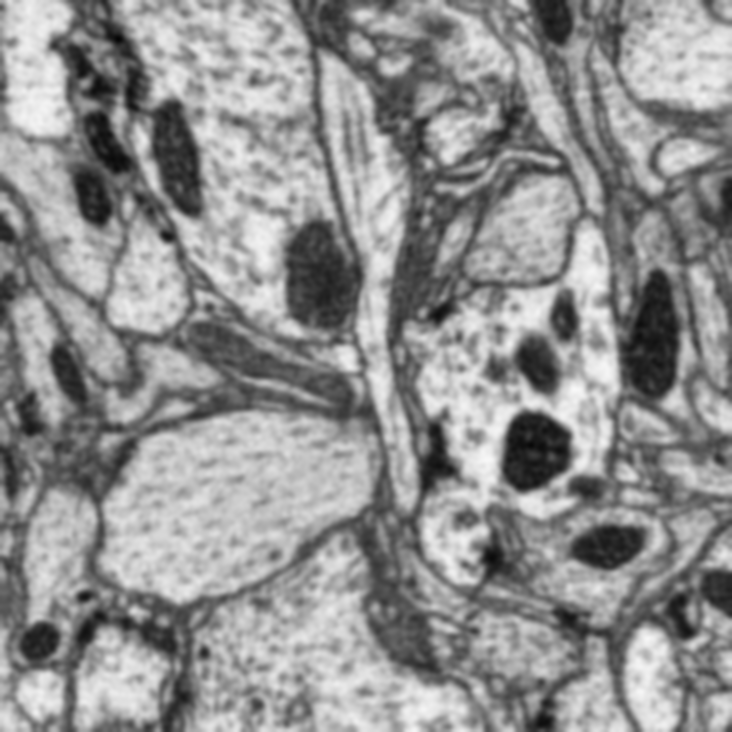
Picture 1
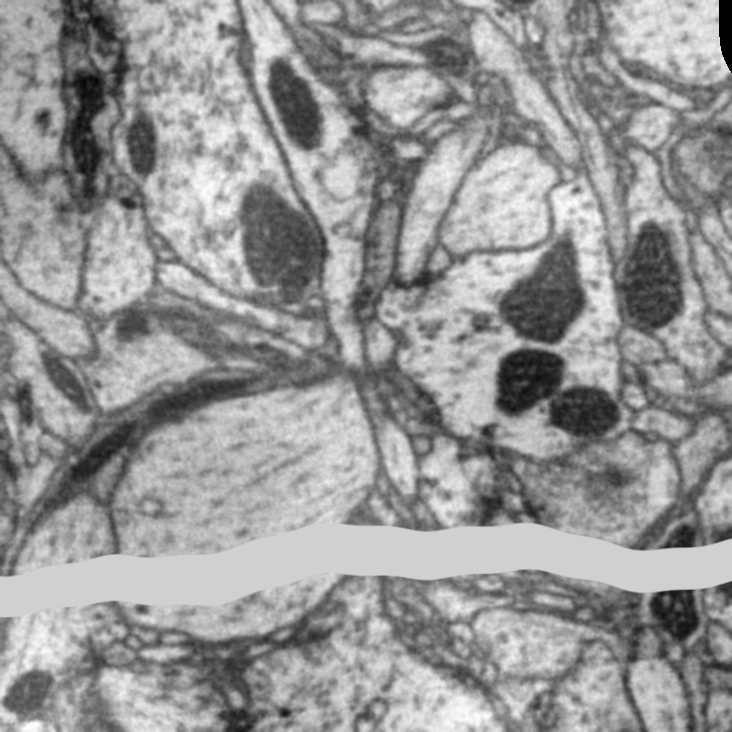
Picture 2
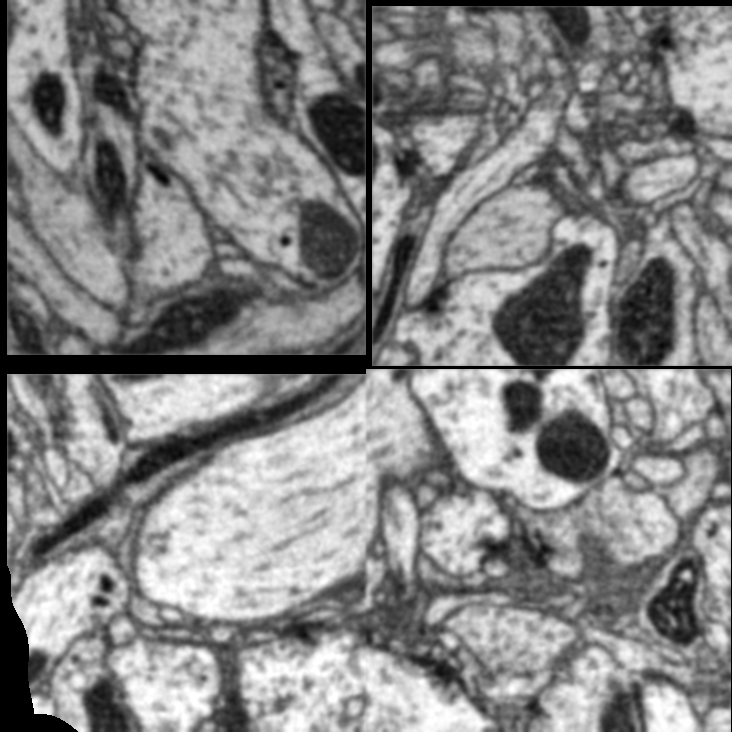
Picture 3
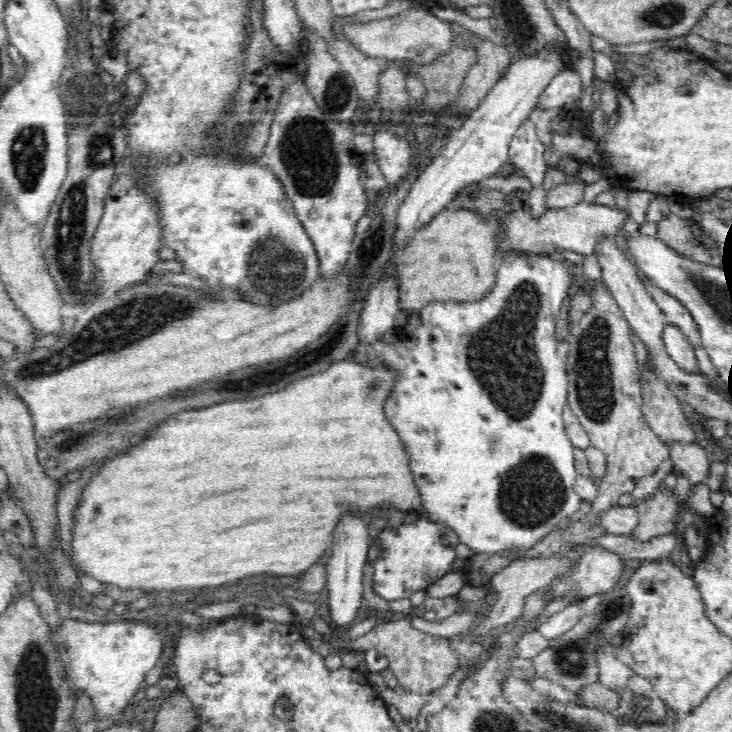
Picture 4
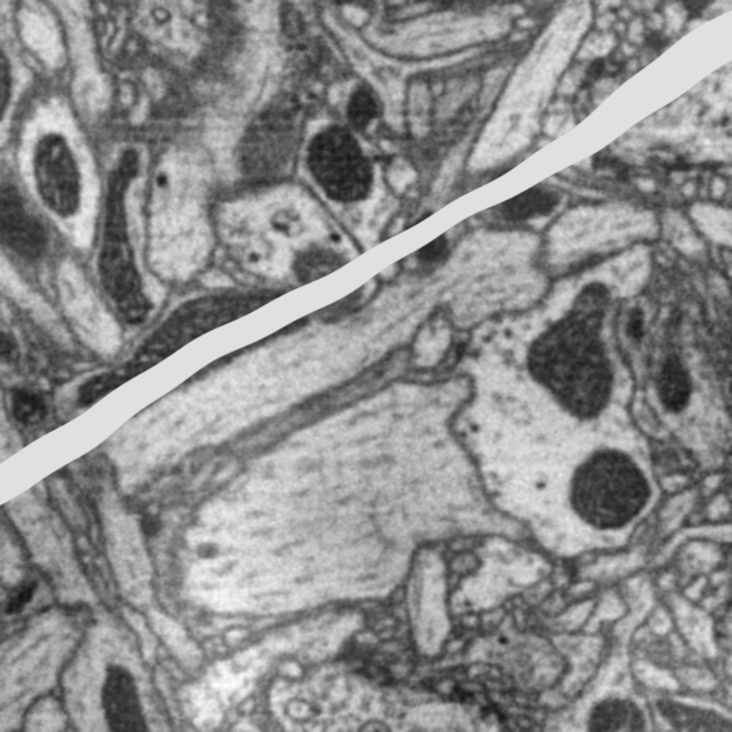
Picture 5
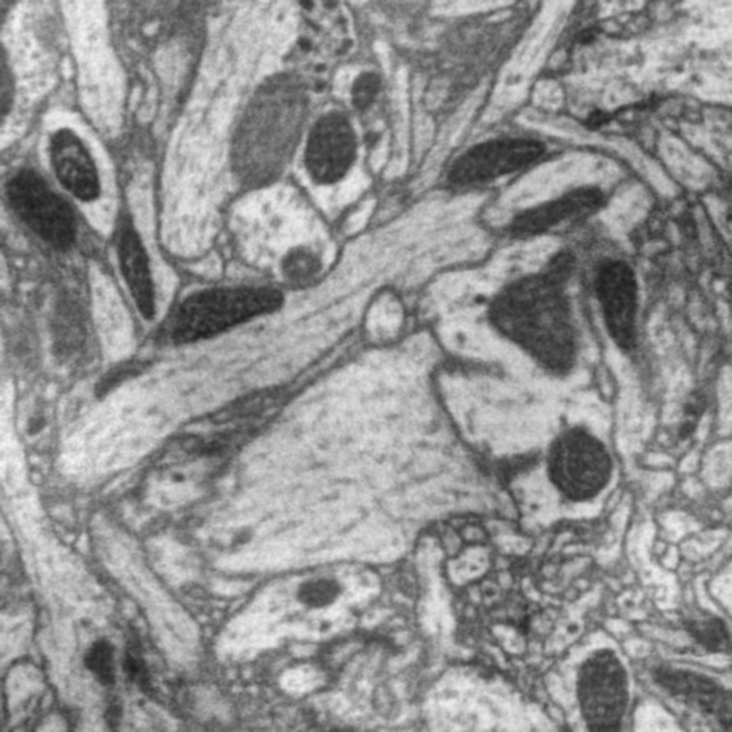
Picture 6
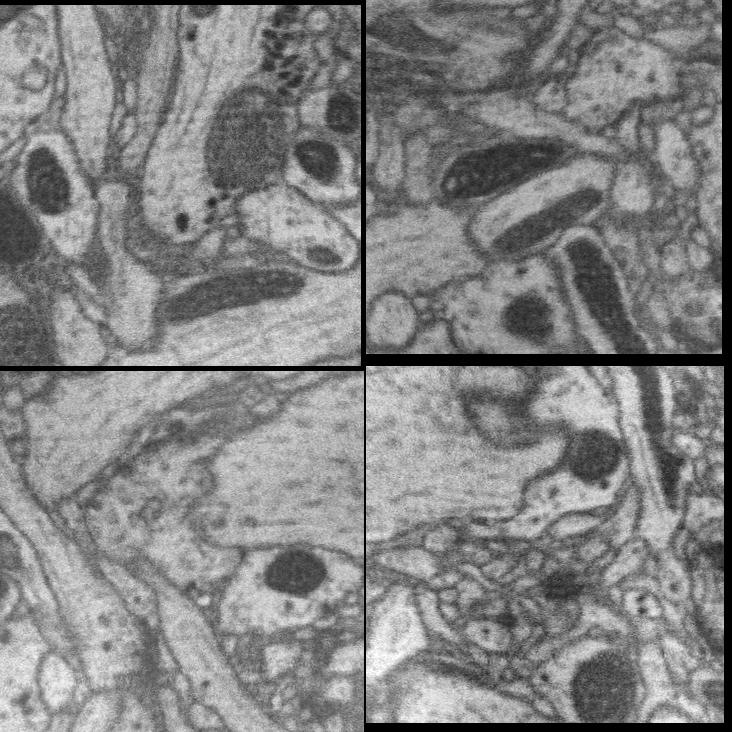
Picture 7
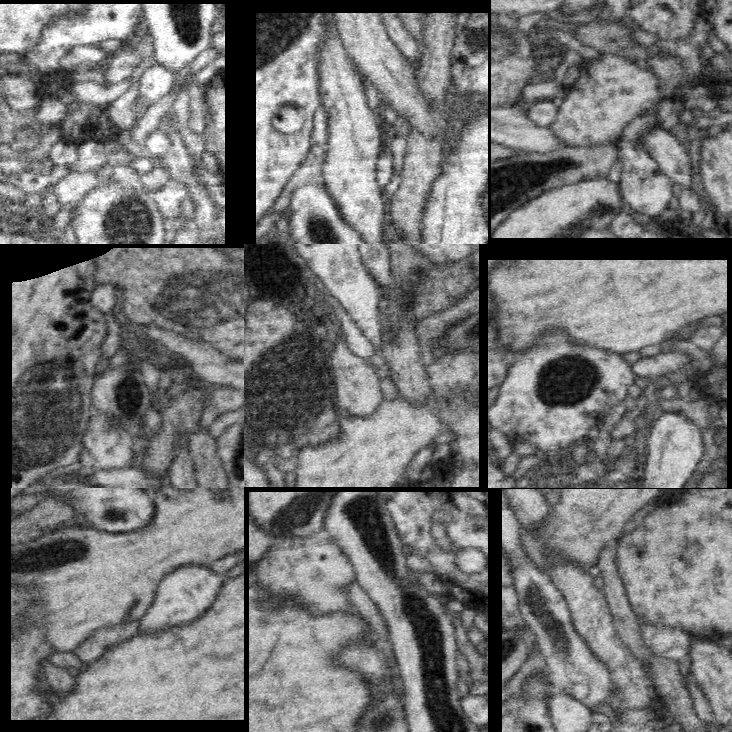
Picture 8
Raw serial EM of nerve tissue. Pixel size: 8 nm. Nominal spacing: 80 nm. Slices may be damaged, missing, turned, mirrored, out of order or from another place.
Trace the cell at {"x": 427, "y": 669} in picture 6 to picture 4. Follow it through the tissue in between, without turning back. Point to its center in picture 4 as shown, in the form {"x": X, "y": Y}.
{"x": 345, "y": 570}

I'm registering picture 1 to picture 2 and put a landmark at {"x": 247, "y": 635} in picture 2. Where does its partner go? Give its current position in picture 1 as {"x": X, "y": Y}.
{"x": 207, "y": 594}

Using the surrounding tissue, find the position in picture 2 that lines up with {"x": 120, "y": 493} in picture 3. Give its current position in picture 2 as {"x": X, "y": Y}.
{"x": 100, "y": 459}

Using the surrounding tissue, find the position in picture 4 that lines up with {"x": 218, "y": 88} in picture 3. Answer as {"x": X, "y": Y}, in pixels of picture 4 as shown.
{"x": 208, "y": 115}

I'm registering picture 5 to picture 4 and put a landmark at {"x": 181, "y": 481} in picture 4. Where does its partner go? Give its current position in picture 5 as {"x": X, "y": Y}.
{"x": 261, "y": 512}

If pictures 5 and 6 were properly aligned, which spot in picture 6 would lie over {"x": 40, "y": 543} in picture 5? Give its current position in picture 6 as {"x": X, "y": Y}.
{"x": 17, "y": 521}

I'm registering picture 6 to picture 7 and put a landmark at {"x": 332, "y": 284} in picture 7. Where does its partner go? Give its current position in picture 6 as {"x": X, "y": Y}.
{"x": 313, "y": 293}

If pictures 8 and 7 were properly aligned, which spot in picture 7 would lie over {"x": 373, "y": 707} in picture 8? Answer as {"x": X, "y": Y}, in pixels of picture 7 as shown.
{"x": 590, "y": 444}

